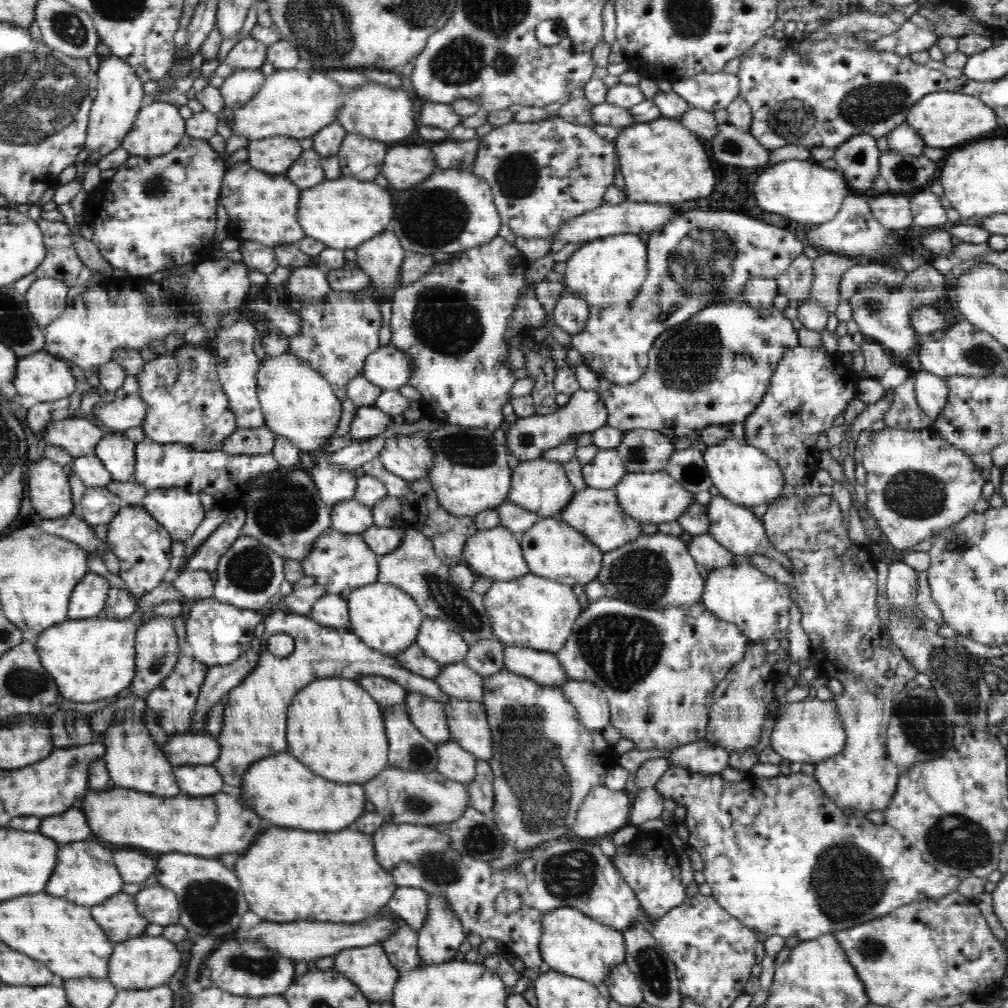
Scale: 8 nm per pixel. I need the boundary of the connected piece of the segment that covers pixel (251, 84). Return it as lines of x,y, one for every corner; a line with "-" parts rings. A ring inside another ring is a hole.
234,70
219,87
225,105
232,110
244,106
259,94
267,76
258,70

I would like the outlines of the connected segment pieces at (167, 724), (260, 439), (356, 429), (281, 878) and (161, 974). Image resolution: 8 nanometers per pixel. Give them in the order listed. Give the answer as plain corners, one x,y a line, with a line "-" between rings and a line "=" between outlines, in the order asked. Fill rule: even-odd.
181,656
174,671
145,698
145,706
152,710
155,722
169,735
180,735
188,731
195,716
200,688
207,676
207,666
192,656
=
266,426
256,429
236,429
219,450
226,454
263,454
273,450
276,434
=
374,405
358,407
349,432
351,440
367,440
385,435
391,424
393,418
=
272,828
272,832
268,832
268,836
264,836
264,840
260,840
260,844
256,844
256,848
254,846
248,848
248,852
244,852
244,856
240,856
240,859
236,860
236,871
234,872
240,880
241,890
250,911
272,923
297,922
297,920
343,924
363,922
366,918
374,917
376,913
380,912
381,908
386,908
390,900
395,896
398,888
391,872
388,869
384,869
377,861
372,836
366,836
366,834
362,834
360,831
353,831
352,829
344,830
344,832
340,830
340,832
328,832
328,834
324,834
324,832
300,832
300,830
=
140,936
118,943
108,962
108,980
119,989
147,989
167,984
182,964
182,953
164,936

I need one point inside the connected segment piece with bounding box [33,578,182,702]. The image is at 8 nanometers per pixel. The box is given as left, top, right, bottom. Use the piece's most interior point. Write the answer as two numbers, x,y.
90,659

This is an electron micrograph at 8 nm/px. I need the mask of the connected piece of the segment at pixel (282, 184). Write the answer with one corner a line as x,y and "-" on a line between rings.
248,160
236,162
234,166
227,168
221,192
221,204
226,209
232,232
238,240
255,241
263,244
263,246
278,247
280,244
296,245
300,240
306,238
306,233
300,227
298,220
300,193
302,191
286,175
268,175
265,172
257,171
250,166

